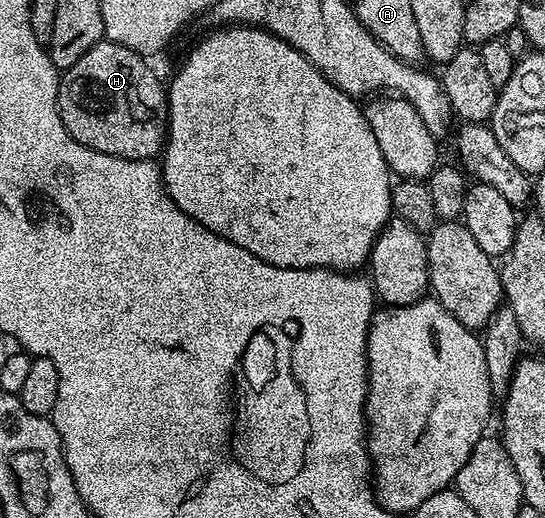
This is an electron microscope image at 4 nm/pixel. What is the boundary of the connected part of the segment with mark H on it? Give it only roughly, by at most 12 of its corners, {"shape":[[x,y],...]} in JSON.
{"shape":[[106,38],[59,81],[77,142],[155,160],[167,90]]}

